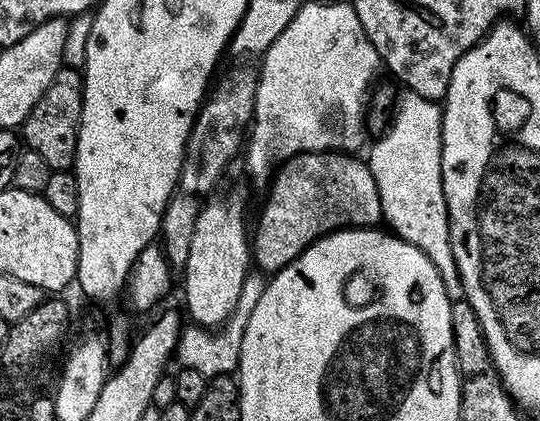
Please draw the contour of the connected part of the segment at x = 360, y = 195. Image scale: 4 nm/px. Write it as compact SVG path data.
M334 150L327 151L303 151L301 155L290 157L281 163L276 174L270 180L270 186L267 188L268 200L264 203L264 208L260 211L260 220L254 223L254 261L260 265L259 270L264 273L275 273L281 271L288 263L293 263L311 243L324 238L325 235L331 235L334 231L342 231L354 227L375 228L382 219L382 201L378 197L378 185L374 185L374 173L370 173L367 162L363 158L357 157L352 153L341 153Z

